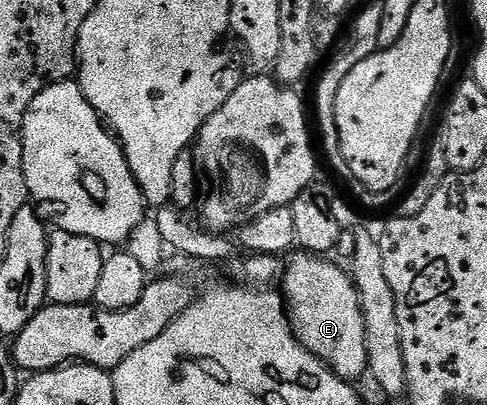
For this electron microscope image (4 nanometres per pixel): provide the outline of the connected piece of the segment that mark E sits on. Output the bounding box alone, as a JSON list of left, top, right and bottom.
[282,254,368,381]

